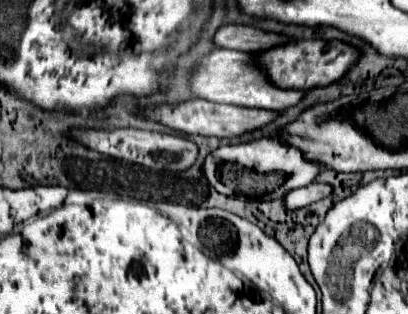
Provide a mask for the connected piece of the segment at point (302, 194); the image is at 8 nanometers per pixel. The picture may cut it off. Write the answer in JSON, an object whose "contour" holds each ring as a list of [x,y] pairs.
{"contour":[[[316,182],[308,184],[304,188],[298,188],[298,190],[290,190],[284,196],[284,208],[288,212],[296,212],[296,210],[300,210],[304,206],[310,206],[310,204],[326,198],[330,190],[332,188],[328,188],[326,184],[316,184]]]}

